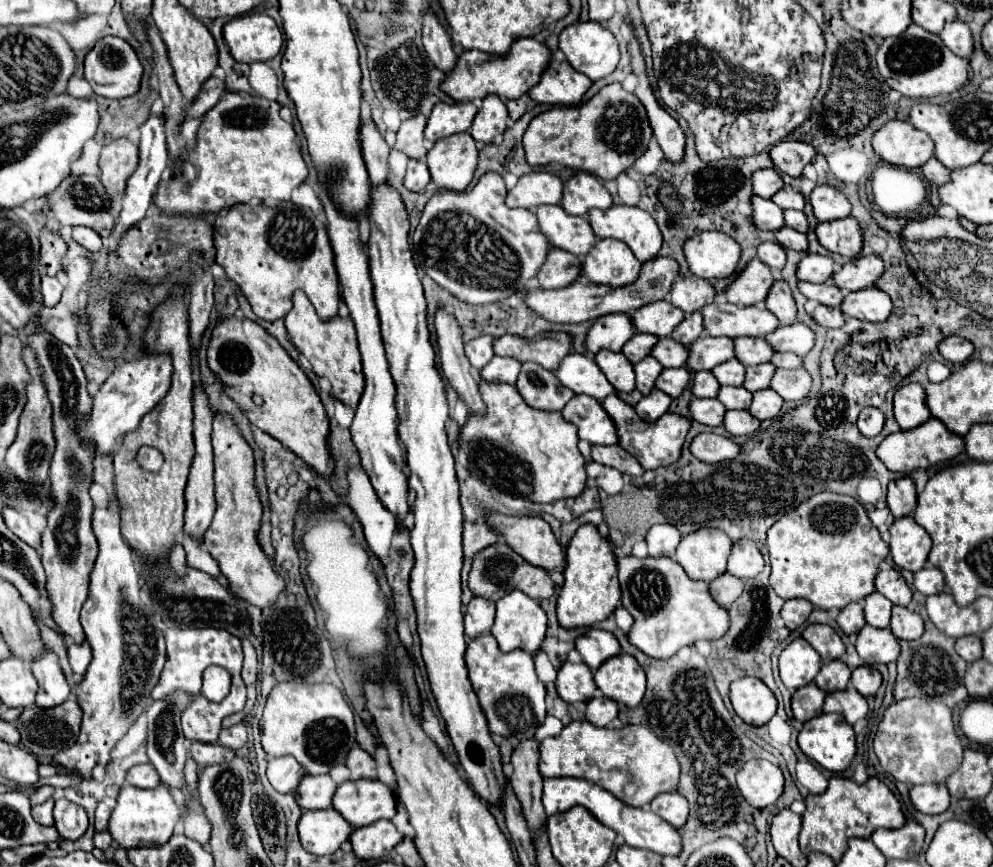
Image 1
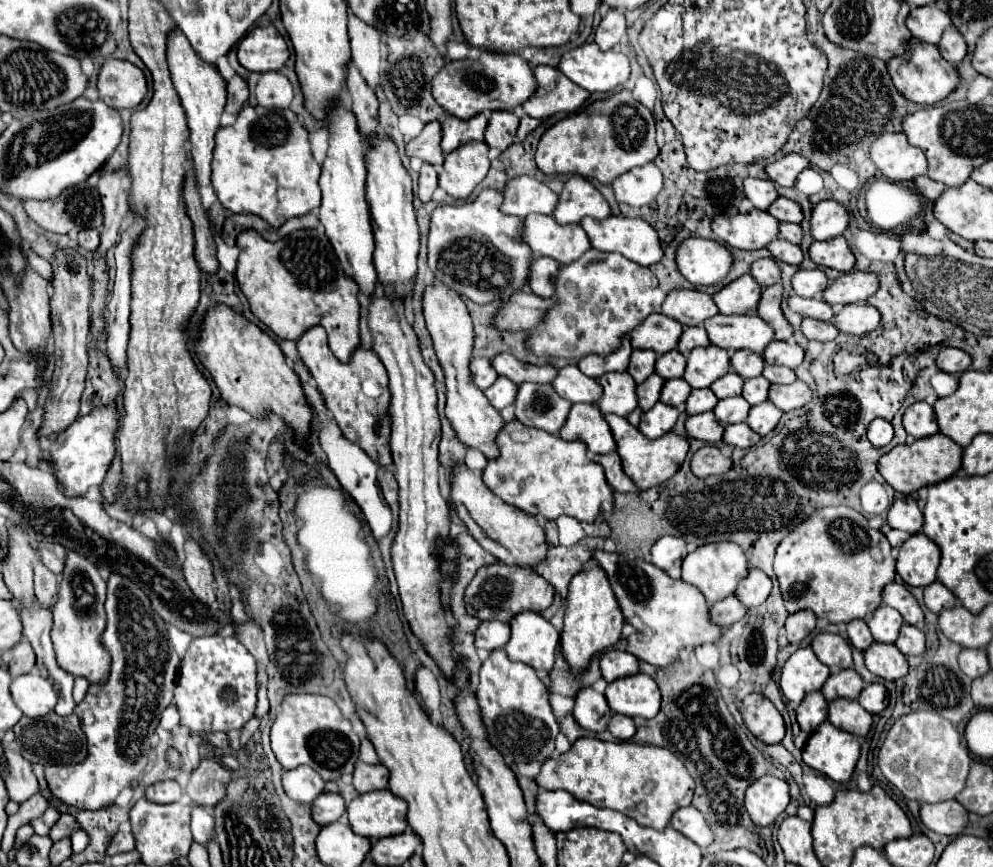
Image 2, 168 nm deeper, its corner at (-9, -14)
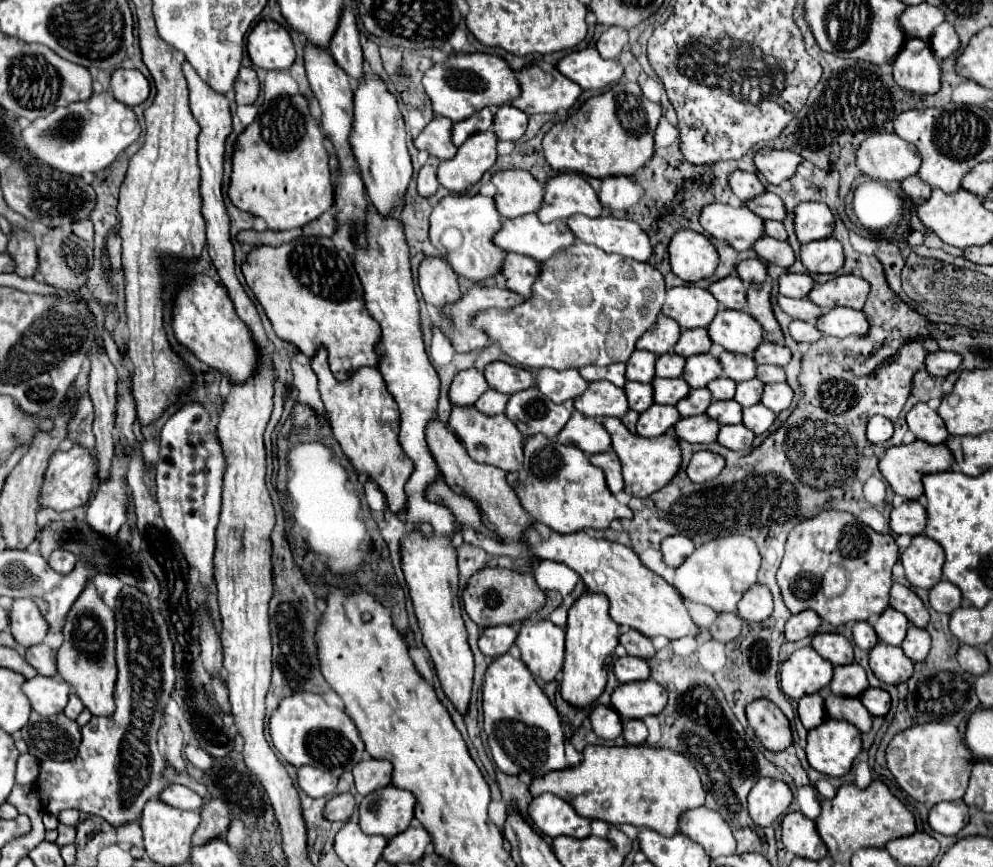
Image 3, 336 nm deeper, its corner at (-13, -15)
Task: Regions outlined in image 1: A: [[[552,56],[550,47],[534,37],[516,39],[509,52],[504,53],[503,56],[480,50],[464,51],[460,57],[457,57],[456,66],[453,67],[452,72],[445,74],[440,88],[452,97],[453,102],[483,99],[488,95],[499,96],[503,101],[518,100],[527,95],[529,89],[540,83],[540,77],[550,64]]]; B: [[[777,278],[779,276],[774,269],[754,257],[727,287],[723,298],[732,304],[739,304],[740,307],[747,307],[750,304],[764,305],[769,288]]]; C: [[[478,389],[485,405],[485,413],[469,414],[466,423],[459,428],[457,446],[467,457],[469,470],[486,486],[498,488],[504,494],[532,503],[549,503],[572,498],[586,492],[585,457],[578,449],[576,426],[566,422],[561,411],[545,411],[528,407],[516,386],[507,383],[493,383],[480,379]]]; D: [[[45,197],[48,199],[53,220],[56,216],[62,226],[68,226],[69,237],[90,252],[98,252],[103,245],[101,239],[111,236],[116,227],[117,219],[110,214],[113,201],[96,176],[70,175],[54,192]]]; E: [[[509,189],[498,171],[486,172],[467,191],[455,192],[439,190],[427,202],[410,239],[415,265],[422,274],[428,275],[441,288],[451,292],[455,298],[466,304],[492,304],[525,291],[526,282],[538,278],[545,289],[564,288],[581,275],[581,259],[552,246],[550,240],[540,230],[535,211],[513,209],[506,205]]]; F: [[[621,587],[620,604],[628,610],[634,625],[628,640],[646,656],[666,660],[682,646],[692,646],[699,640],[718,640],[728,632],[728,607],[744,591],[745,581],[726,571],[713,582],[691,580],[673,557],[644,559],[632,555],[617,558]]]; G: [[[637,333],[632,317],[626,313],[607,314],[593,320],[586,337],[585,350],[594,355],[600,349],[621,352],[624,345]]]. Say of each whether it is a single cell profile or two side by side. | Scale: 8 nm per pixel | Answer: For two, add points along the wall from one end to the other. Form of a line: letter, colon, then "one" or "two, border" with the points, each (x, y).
A: one
B: one
C: one
D: two, border (69, 231), (73, 227), (81, 225), (90, 227), (101, 238)
E: two, border (553, 247), (547, 252), (543, 263), (536, 272), (536, 277)
F: two, border (709, 583), (708, 591), (711, 597), (726, 608)
G: one

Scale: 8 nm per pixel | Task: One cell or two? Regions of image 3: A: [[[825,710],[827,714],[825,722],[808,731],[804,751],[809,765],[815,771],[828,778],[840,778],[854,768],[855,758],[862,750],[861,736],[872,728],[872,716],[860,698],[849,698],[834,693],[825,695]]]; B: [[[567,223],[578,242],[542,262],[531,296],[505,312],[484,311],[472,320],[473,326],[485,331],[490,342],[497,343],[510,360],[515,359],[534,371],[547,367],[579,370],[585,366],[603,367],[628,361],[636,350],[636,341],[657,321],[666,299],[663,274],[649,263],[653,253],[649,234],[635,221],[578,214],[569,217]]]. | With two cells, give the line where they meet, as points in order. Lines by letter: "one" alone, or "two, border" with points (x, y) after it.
A: two, border (827, 717), (848, 721), (862, 733)
B: two, border (578, 241), (581, 240), (598, 246), (606, 252), (648, 262)

